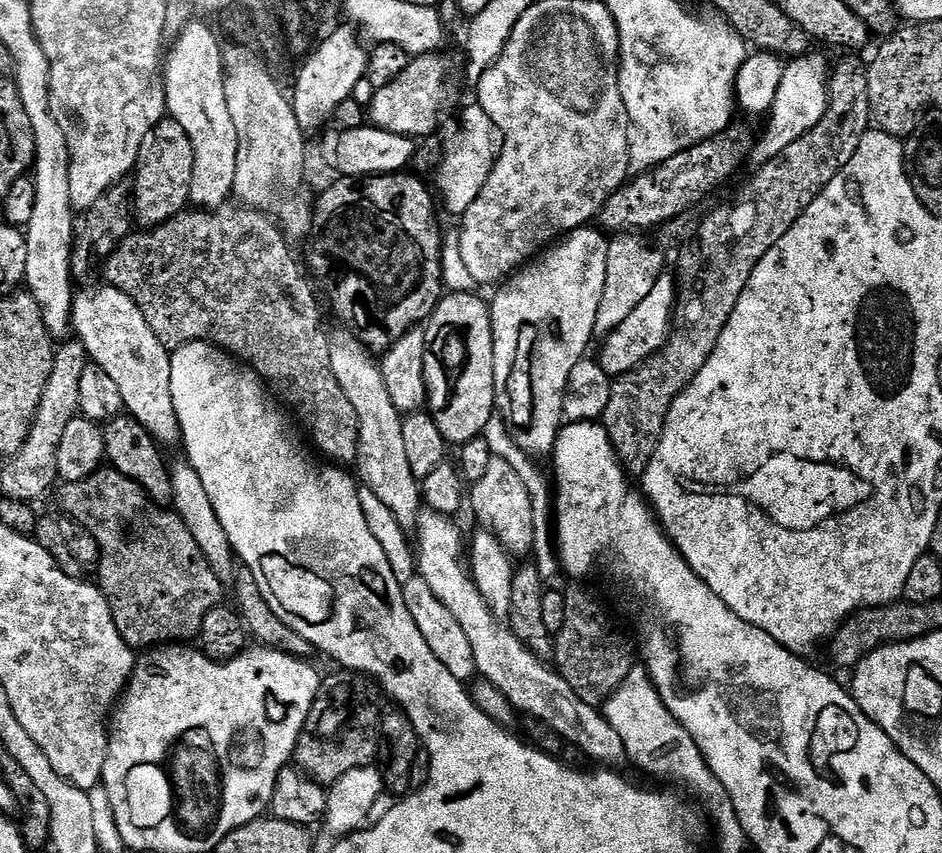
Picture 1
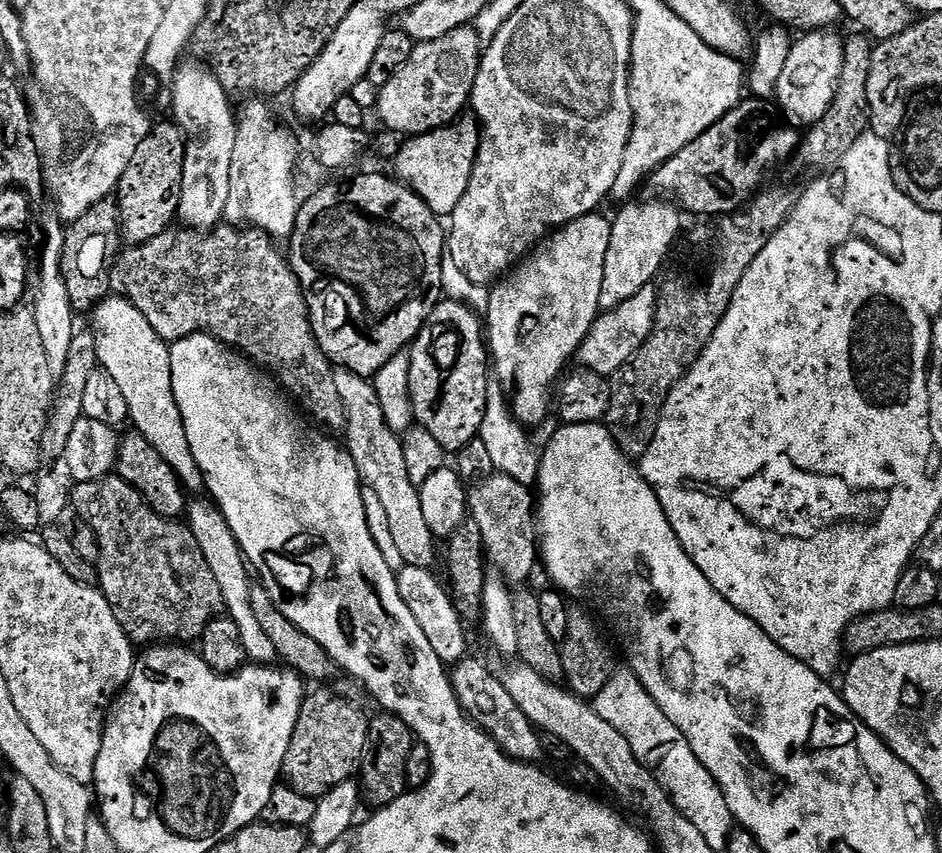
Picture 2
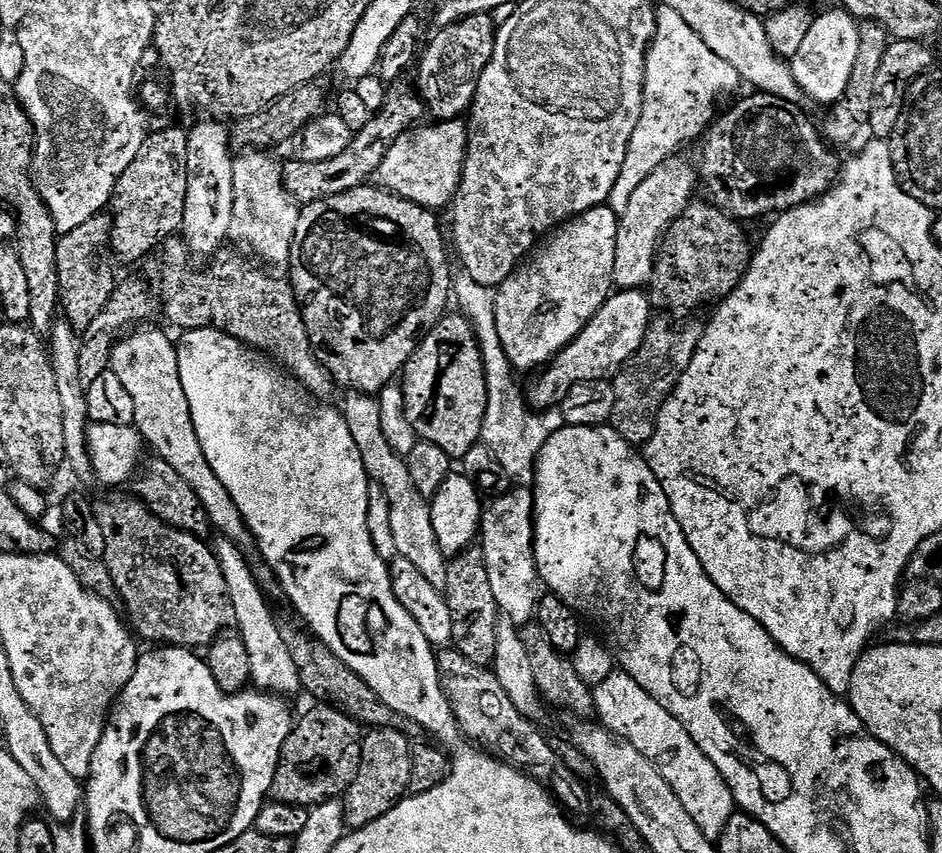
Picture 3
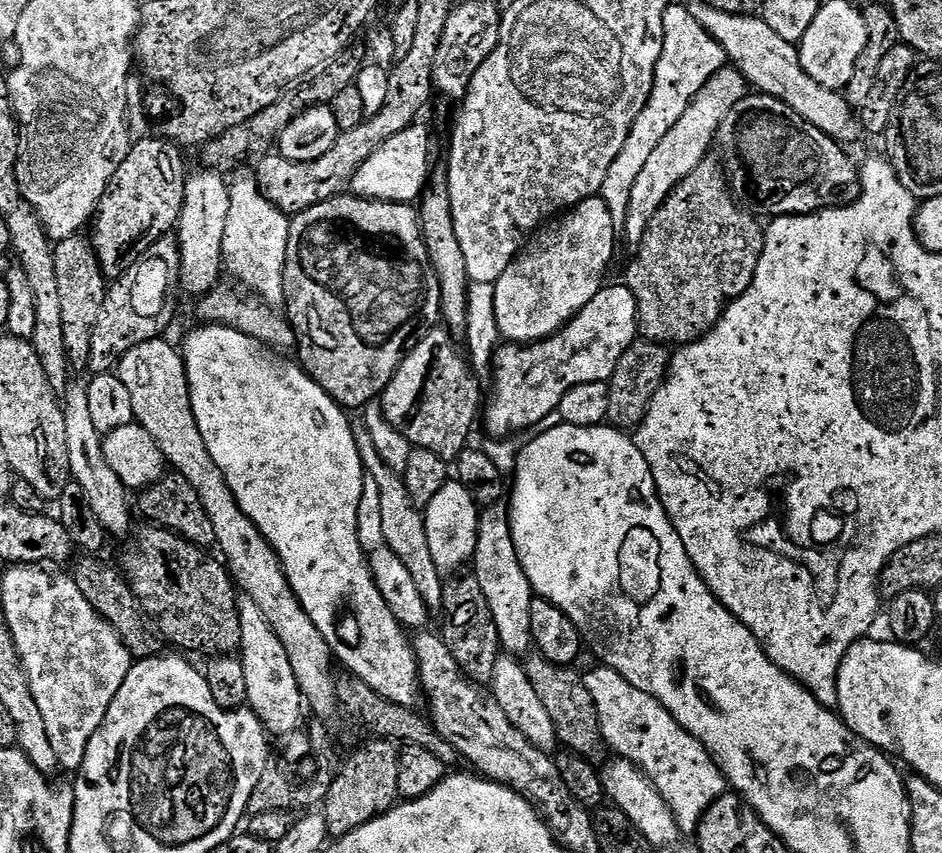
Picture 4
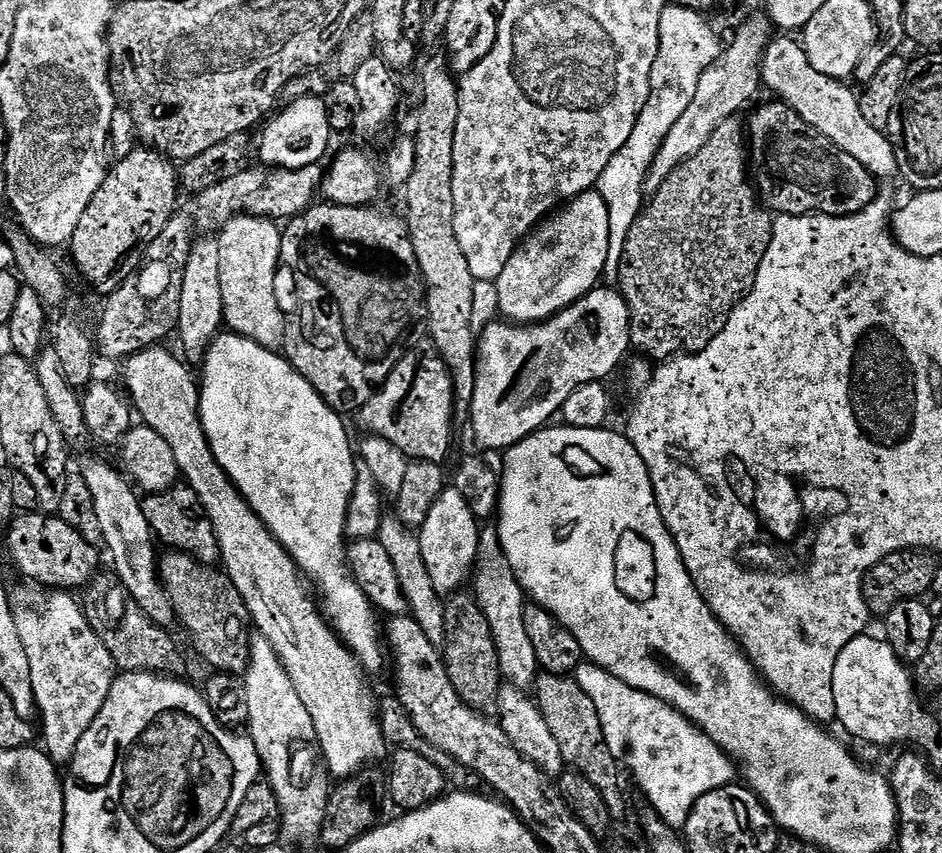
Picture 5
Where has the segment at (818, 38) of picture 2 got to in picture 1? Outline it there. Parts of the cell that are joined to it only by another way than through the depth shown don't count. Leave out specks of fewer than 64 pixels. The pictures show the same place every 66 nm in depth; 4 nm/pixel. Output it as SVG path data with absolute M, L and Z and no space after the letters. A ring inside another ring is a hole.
M811 55L791 59L783 72L782 83L778 88L775 105L769 115L766 131L752 145L746 154L749 169L761 168L782 154L787 146L793 145L802 135L809 133L822 120L828 110L830 68L822 60L811 60Z

